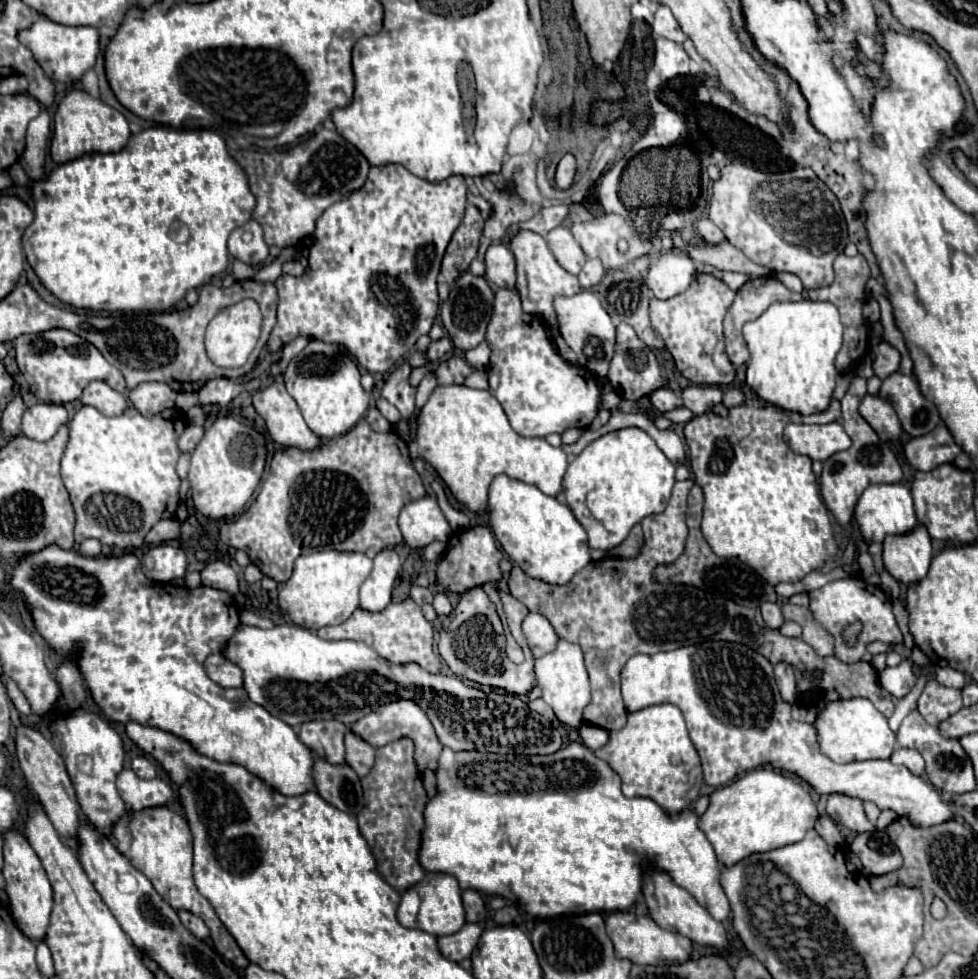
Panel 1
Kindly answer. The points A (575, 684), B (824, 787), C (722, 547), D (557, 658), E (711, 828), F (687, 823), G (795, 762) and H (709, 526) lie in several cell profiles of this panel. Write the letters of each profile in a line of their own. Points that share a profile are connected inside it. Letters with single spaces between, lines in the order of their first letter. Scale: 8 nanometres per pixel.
A D
B G
C H
E
F

